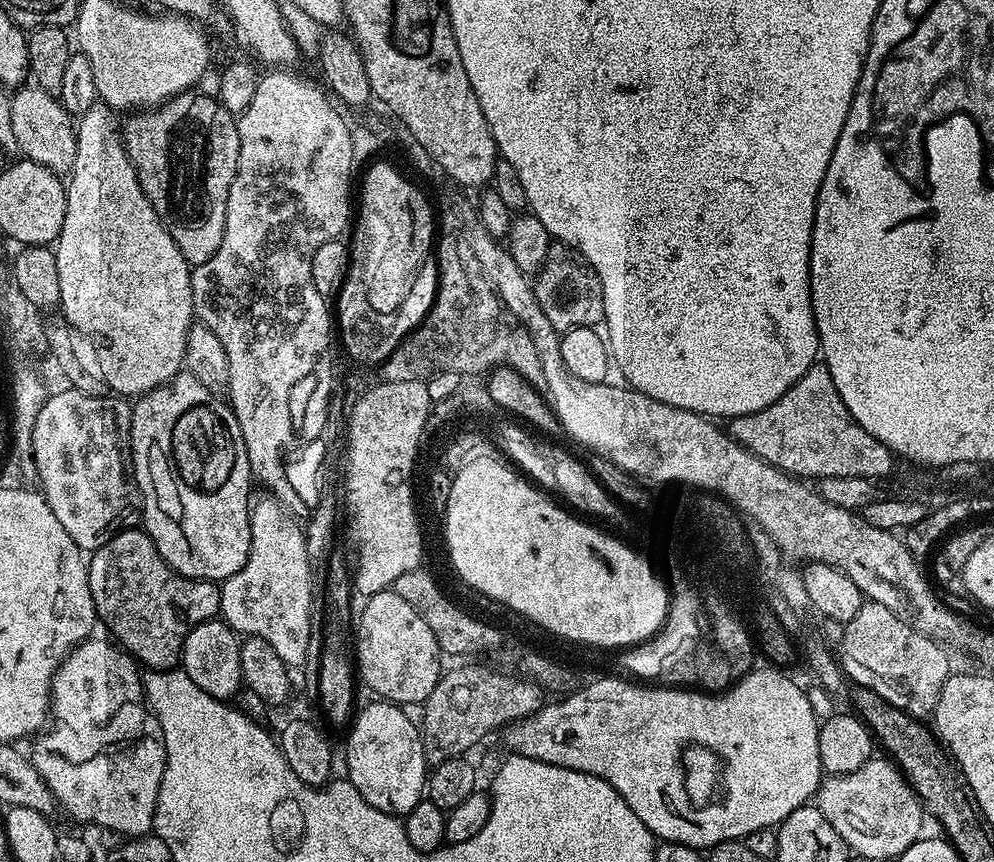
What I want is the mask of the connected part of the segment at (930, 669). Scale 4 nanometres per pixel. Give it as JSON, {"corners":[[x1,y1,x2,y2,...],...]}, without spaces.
{"corners":[[865,602,858,610,858,614,854,614,854,618,850,618,850,622,844,625,843,648,845,654,862,671,869,672,876,679,877,685,875,684,875,687,883,693,888,703,917,718,931,717,938,702,938,694,942,694,942,686,950,675,948,656,944,653,947,651,937,641,931,640,929,636,923,636,921,632,910,626,906,626,906,622,902,622,902,618,890,614,890,610,886,610,886,606]]}

